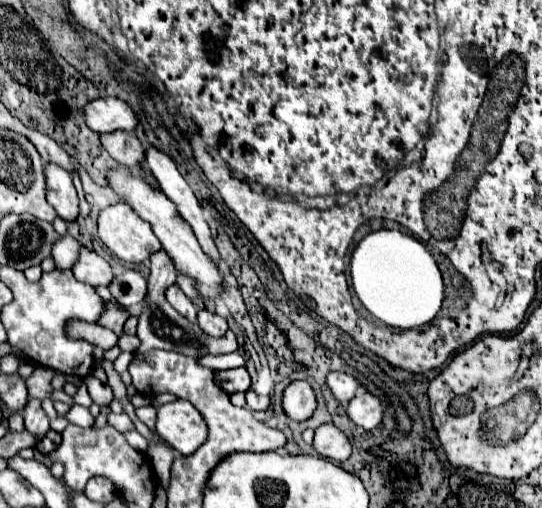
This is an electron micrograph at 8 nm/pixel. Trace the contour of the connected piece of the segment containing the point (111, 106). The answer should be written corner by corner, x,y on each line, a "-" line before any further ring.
100,97
84,107
84,121
96,133
134,131
138,119
134,111
118,97

